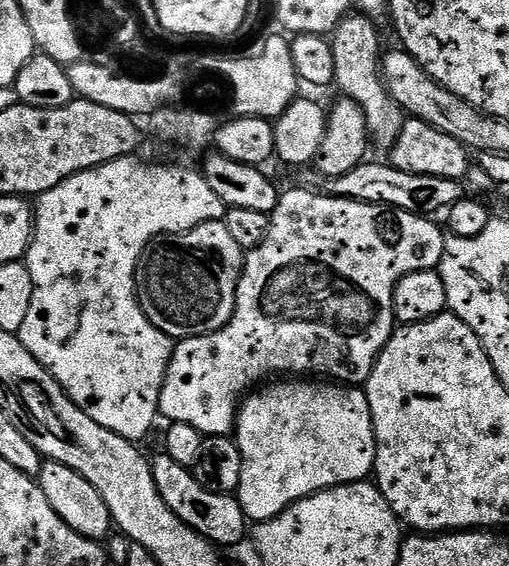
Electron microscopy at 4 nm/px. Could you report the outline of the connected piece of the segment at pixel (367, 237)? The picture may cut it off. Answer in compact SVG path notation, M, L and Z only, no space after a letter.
M292 188L289 192L286 190L280 192L280 200L276 204L275 210L270 214L270 230L266 234L266 242L262 242L262 246L258 246L252 252L247 253L244 257L244 269L240 275L238 282L238 290L236 291L236 301L234 302L234 314L230 318L230 322L224 328L219 328L216 332L211 332L205 336L192 336L188 340L181 340L172 349L172 357L170 358L170 366L166 370L166 378L162 382L162 394L160 395L160 410L159 415L165 416L165 421L173 424L185 424L186 426L194 426L194 430L198 430L201 436L207 438L210 436L232 436L236 426L236 414L240 410L240 405L245 399L246 394L251 393L261 382L267 381L269 378L284 378L287 372L293 372L293 377L304 378L309 372L309 377L312 378L327 378L332 382L339 382L344 386L364 386L367 385L370 374L376 365L378 359L384 353L386 342L390 342L393 332L396 331L398 325L396 323L396 315L394 314L394 290L398 286L398 282L402 282L402 278L406 278L406 274L414 274L415 272L431 272L439 269L440 259L444 257L444 237L446 235L445 229L436 225L435 219L426 216L415 216L406 210L398 210L397 208L389 208L386 204L367 204L366 202L358 202L357 200L347 200L346 198L338 198L337 196L325 196L323 191L316 190L311 192L308 188Z

